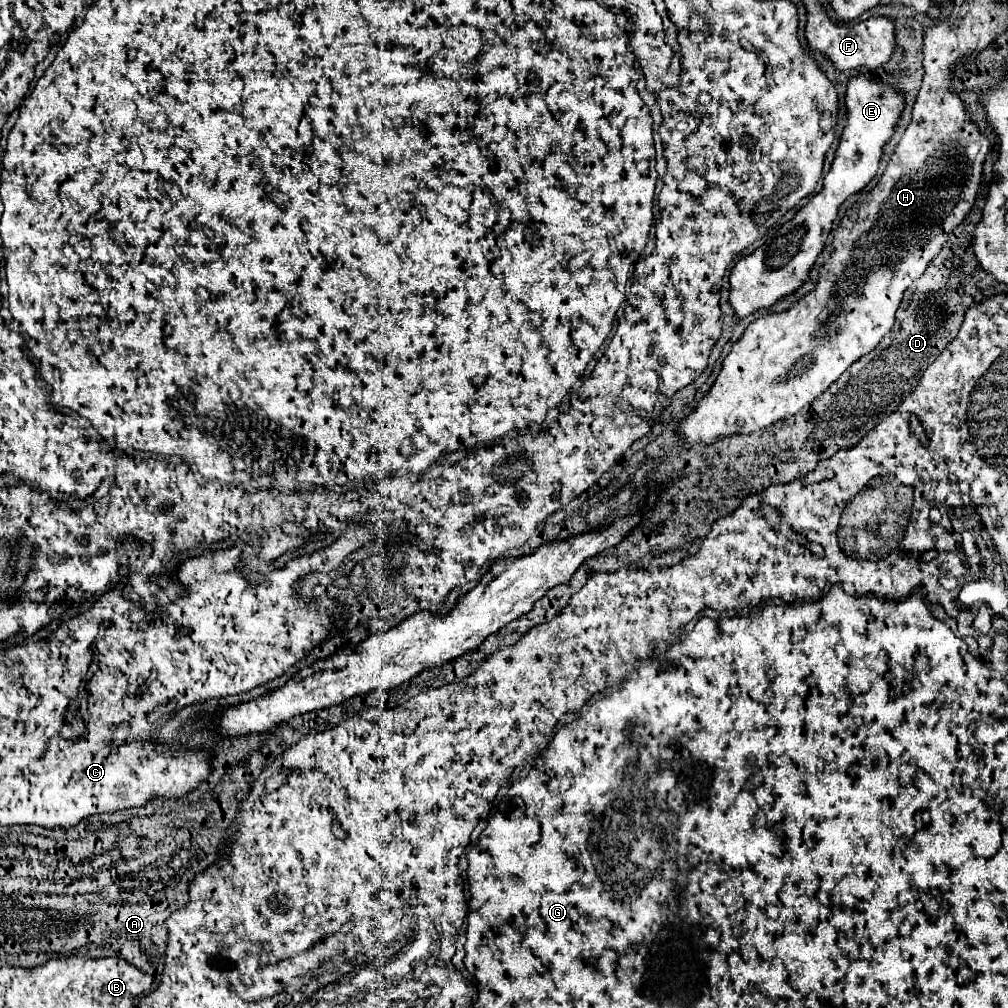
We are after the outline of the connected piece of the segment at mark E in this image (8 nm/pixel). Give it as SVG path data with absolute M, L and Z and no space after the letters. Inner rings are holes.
M855 76L847 84L845 94L847 124L843 128L839 148L829 174L823 178L823 190L815 194L789 222L785 222L777 236L753 250L749 256L737 260L729 276L729 304L739 318L745 318L761 308L773 306L779 298L795 292L809 276L813 262L825 246L839 206L855 192L863 190L875 176L883 146L891 138L899 114L905 106L903 94L889 86L879 86L863 76Z

